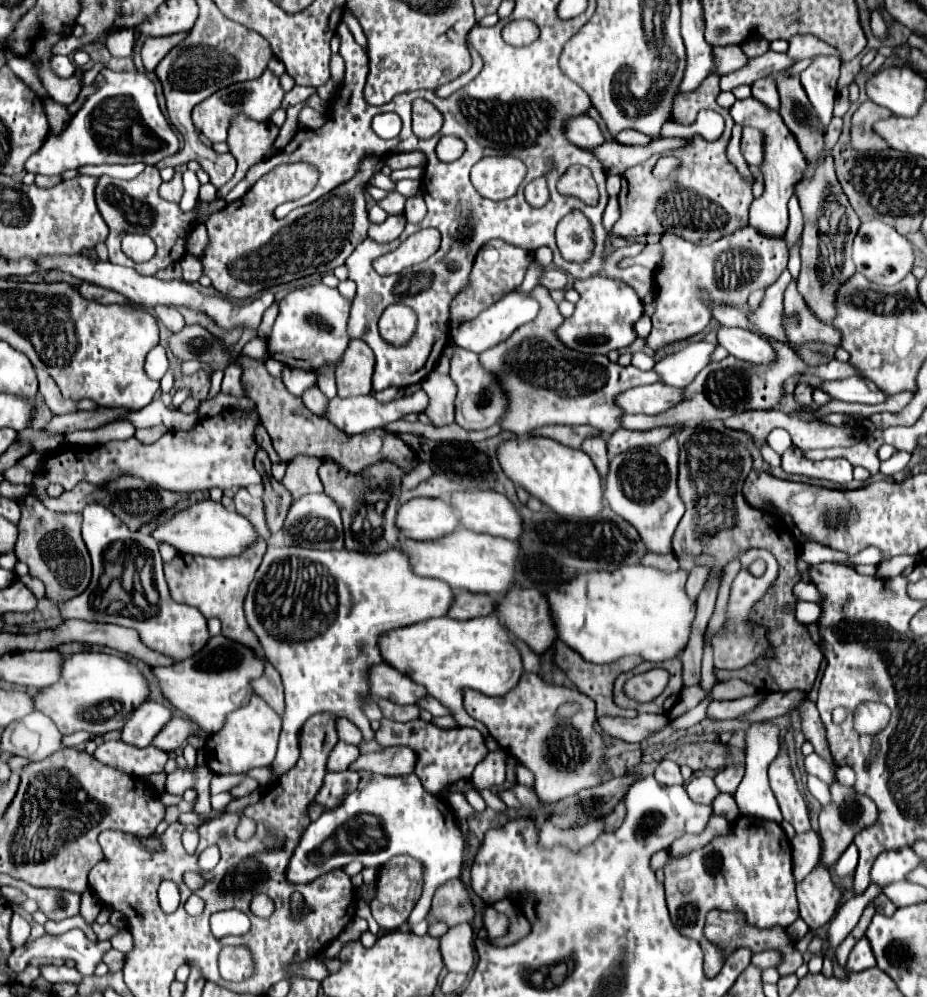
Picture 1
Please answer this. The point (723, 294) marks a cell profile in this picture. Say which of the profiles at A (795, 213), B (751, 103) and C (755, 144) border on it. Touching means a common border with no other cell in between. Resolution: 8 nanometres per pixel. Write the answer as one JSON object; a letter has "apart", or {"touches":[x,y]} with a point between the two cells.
{"A":{"touches":[786,243]},"B":{"touches":[764,233]},"C":"apart"}

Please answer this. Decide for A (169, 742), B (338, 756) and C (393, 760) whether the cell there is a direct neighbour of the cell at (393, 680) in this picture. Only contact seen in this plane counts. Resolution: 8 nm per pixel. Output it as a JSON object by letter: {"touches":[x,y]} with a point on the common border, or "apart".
{"A":"apart","B":"apart","C":"apart"}

